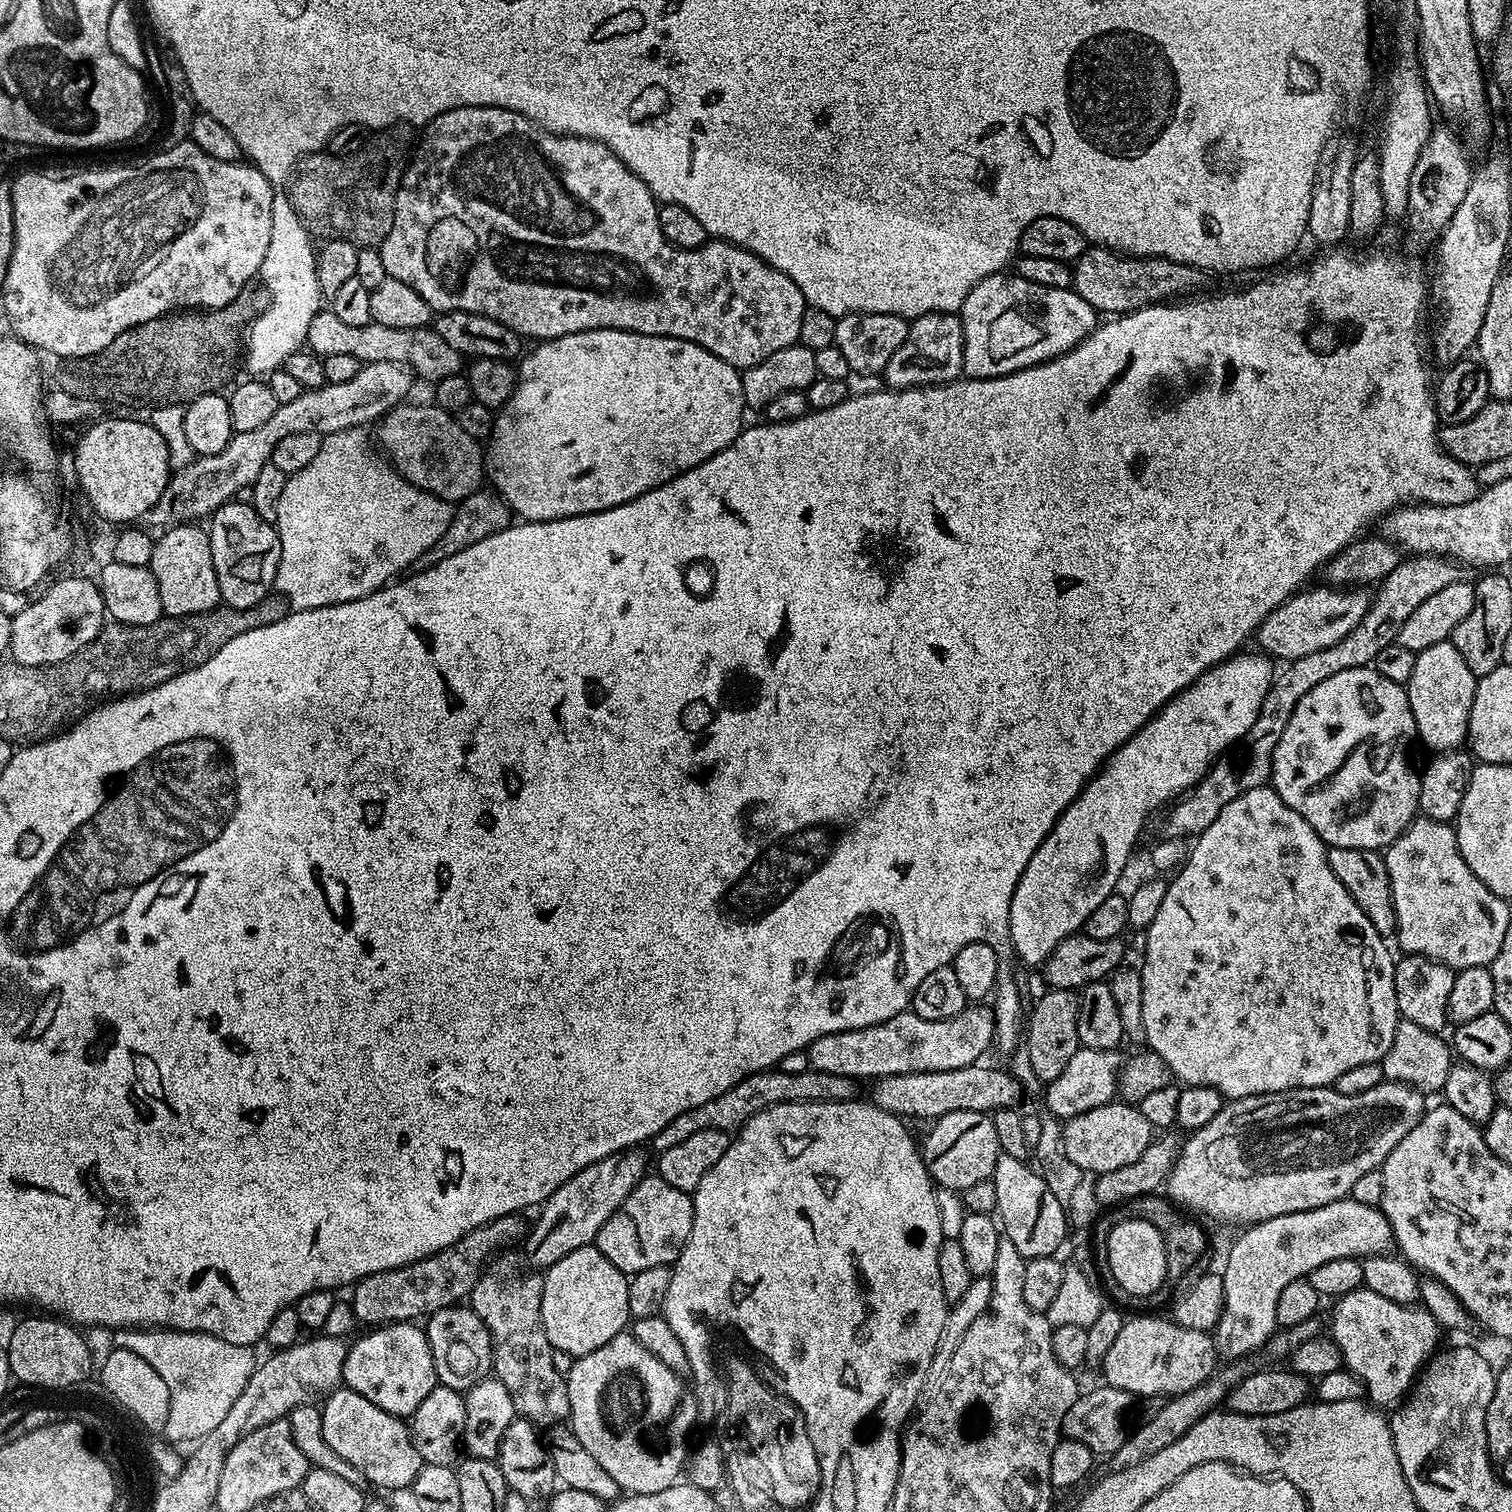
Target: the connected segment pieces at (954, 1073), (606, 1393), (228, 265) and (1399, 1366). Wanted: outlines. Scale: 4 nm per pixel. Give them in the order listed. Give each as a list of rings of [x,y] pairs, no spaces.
[[[977,1062],[958,1070],[882,1076],[871,1085],[870,1100],[882,1110],[893,1112],[895,1116],[913,1116],[916,1120],[928,1120],[927,1122],[935,1122],[941,1116],[954,1114],[958,1110],[992,1114],[997,1108],[1015,1109],[1020,1100],[1019,1082],[1000,1068],[983,1068],[982,1065],[983,1063]]]
[[[630,1334],[610,1338],[610,1342],[606,1342],[606,1346],[598,1346],[598,1350],[594,1350],[590,1354],[575,1357],[571,1364],[572,1369],[567,1369],[566,1372],[568,1393],[570,1394],[570,1427],[572,1433],[578,1438],[578,1442],[582,1442],[582,1446],[586,1446],[586,1450],[590,1450],[590,1455],[598,1461],[598,1466],[602,1466],[602,1470],[606,1470],[606,1474],[610,1474],[610,1478],[614,1478],[614,1482],[618,1482],[620,1489],[633,1496],[658,1494],[658,1490],[666,1490],[671,1484],[677,1483],[685,1471],[686,1457],[690,1451],[689,1445],[686,1446],[684,1443],[688,1440],[688,1431],[691,1430],[692,1423],[696,1420],[696,1411],[698,1411],[695,1399],[684,1400],[684,1388],[680,1385],[683,1384],[681,1377],[674,1375],[662,1362],[658,1362],[658,1358],[654,1358],[654,1354],[650,1354],[650,1350],[638,1346],[638,1342]]]
[[[183,142],[172,149],[157,151],[141,164],[128,164],[125,168],[80,168],[77,172],[71,172],[68,168],[36,168],[33,172],[22,173],[17,180],[13,179],[14,250],[2,292],[4,312],[8,315],[9,326],[13,328],[9,329],[16,339],[31,344],[41,353],[53,352],[56,358],[93,356],[106,350],[106,346],[110,346],[118,334],[142,322],[150,322],[177,310],[207,310],[234,302],[242,286],[257,279],[266,258],[266,246],[270,246],[270,214],[274,210],[274,198],[277,195],[273,184],[256,169],[255,164],[240,163],[239,159],[219,160],[206,154],[206,150],[198,145]]]
[[[1363,1286],[1333,1304],[1330,1339],[1340,1351],[1343,1367],[1360,1381],[1363,1395],[1377,1409],[1395,1409],[1437,1351],[1440,1324],[1423,1306],[1392,1302]]]

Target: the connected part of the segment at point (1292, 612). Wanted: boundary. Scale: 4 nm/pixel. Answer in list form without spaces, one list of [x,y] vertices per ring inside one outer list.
[[[1309,587],[1307,590],[1301,590],[1296,595],[1290,596],[1287,602],[1278,606],[1278,610],[1271,612],[1257,626],[1254,640],[1255,643],[1260,643],[1261,653],[1277,661],[1284,660],[1283,662],[1306,658],[1310,654],[1318,654],[1318,650],[1326,650],[1342,642],[1342,638],[1346,638],[1346,634],[1350,634],[1350,630],[1354,630],[1354,626],[1362,622],[1370,603],[1369,593],[1364,593],[1367,591],[1363,587],[1323,587]]]

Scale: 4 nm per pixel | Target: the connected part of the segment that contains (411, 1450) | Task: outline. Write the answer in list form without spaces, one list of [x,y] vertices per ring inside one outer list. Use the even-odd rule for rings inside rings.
[[[343,1386],[326,1397],[320,1413],[322,1438],[339,1456],[346,1458],[350,1466],[358,1466],[369,1485],[411,1489],[422,1461],[412,1441],[409,1425],[401,1417],[378,1410],[374,1402],[366,1402],[362,1394]]]

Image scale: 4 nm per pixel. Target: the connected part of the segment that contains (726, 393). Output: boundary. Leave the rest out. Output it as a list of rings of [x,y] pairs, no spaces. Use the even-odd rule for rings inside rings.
[[[599,328],[559,336],[557,340],[546,340],[537,343],[535,347],[536,349],[528,357],[525,355],[519,361],[521,364],[518,364],[516,389],[510,399],[504,403],[504,407],[495,413],[490,443],[486,448],[486,460],[491,468],[490,484],[491,480],[493,484],[491,487],[503,496],[504,501],[512,507],[513,513],[521,521],[561,520],[622,506],[678,478],[686,470],[714,458],[714,454],[726,450],[726,446],[735,442],[745,427],[746,405],[742,394],[741,373],[722,358],[710,354],[710,350],[698,346],[694,340],[669,336],[647,336],[617,328]]]

